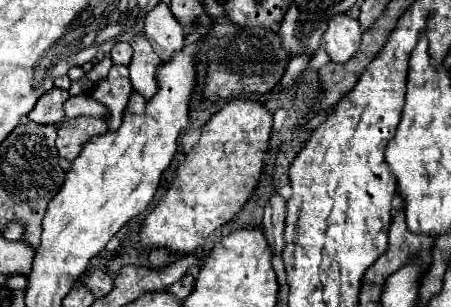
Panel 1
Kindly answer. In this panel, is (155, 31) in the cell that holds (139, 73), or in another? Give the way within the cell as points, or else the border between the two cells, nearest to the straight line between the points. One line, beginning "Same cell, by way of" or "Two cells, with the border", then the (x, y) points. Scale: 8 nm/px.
Two cells, with the border (143, 32), (156, 55), (161, 59), (161, 62)

